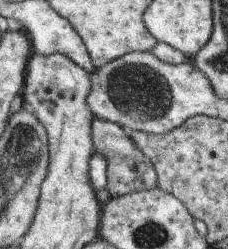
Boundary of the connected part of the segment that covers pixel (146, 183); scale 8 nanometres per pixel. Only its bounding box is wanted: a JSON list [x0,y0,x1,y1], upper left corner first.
[93,115,157,197]

